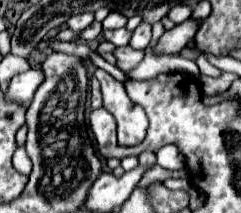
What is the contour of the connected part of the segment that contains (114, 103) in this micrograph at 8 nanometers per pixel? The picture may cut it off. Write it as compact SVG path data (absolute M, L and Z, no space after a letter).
M95 70L95 78L101 84L103 108L113 114L117 120L117 140L121 146L135 146L147 134L147 116L145 112L133 104L125 92L123 82L115 80L105 70Z

